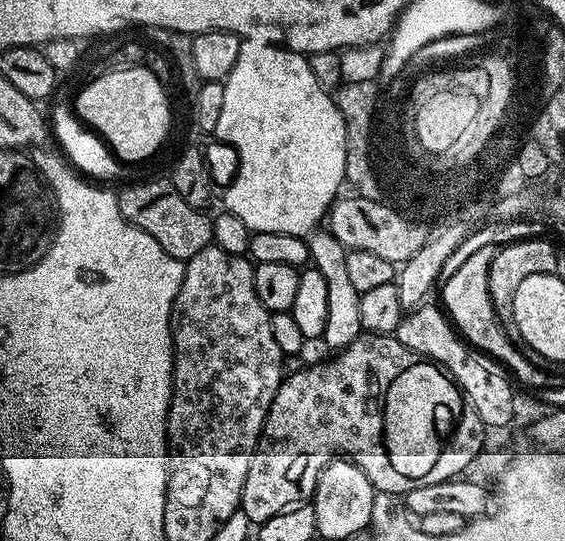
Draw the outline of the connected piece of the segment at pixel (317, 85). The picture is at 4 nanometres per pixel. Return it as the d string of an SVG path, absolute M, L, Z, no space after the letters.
M254 38L243 40L237 66L233 66L223 89L225 106L221 110L221 118L217 118L214 135L220 136L229 147L235 148L239 155L239 173L223 196L227 203L224 205L237 218L241 218L252 233L274 230L281 234L306 238L307 245L311 248L311 260L325 278L329 294L329 314L321 337L322 343L327 343L331 350L345 349L363 332L359 305L361 293L353 290L345 271L348 249L339 244L330 231L323 230L309 235L322 220L324 223L325 217L331 211L331 205L340 195L339 187L347 176L349 145L345 118L341 118L341 110L335 104L334 95L323 88L321 82L317 82L310 59L304 53L265 44Z

